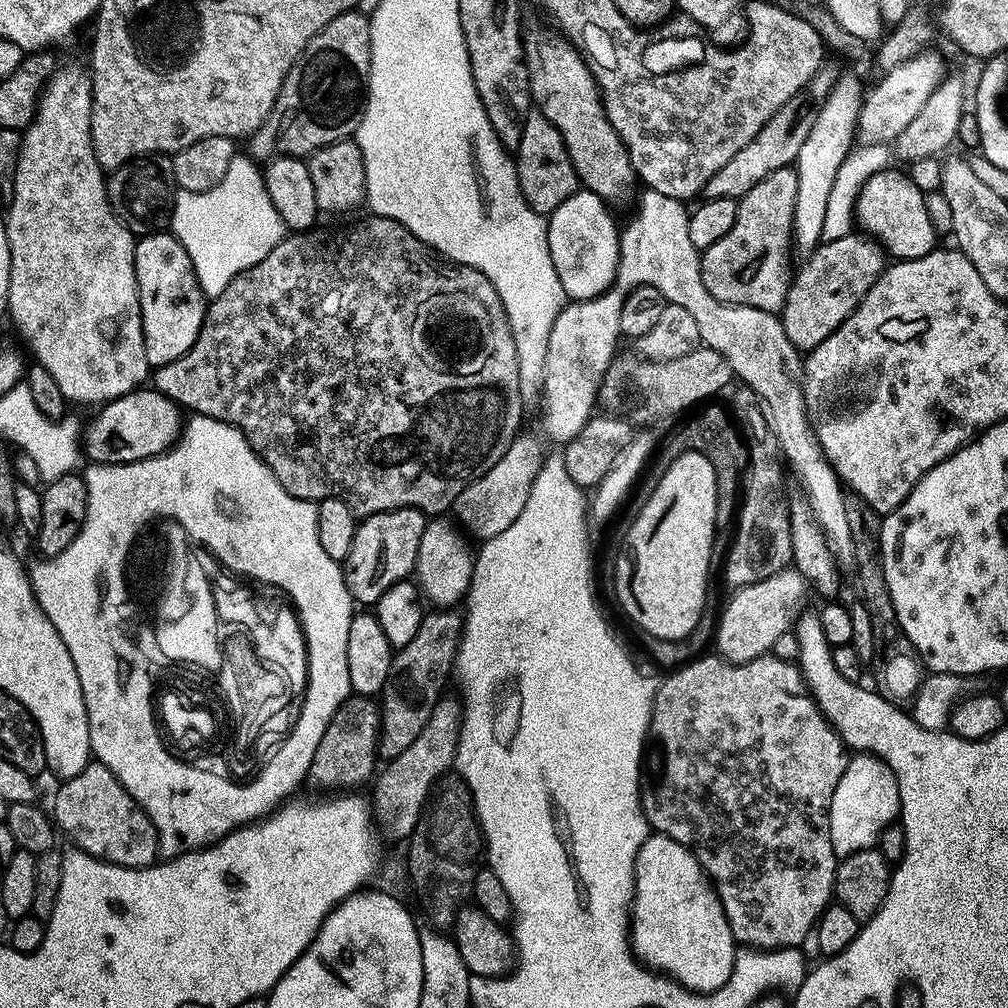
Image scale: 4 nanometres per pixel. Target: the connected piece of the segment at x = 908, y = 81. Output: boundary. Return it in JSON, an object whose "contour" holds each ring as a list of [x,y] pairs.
{"contour":[[[922,51],[914,58],[887,69],[876,88],[867,89],[864,102],[860,105],[858,125],[858,136],[863,143],[895,142],[898,134],[902,134],[902,130],[910,126],[914,114],[918,114],[922,106],[926,106],[926,98],[930,98],[930,94],[944,81],[946,75],[943,58],[932,51]]]}

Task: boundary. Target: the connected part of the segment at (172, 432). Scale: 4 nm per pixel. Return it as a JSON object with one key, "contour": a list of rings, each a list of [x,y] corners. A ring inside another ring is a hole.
{"contour":[[[148,386],[107,401],[97,412],[100,413],[82,428],[82,452],[92,464],[133,464],[151,456],[163,456],[182,435],[181,409]]]}

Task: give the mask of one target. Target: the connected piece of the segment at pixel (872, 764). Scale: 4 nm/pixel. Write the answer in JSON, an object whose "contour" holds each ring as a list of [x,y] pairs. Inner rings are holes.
{"contour":[[[856,754],[851,757],[838,782],[834,786],[834,798],[830,798],[830,842],[837,857],[843,858],[858,850],[873,847],[885,828],[900,815],[898,782],[878,756]]]}

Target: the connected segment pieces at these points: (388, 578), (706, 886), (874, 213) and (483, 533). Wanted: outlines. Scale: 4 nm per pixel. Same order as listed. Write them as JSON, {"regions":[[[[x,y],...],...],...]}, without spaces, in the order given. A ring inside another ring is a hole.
{"regions":[[[[399,508],[363,517],[357,523],[350,554],[342,562],[344,581],[353,601],[360,606],[374,606],[400,580],[407,580],[416,571],[418,546],[426,523],[425,513],[416,508]]],[[[650,834],[636,855],[636,895],[630,909],[632,951],[647,967],[678,981],[693,992],[713,992],[727,982],[736,961],[738,945],[732,936],[722,902],[704,873],[696,853],[674,838]]],[[[896,166],[882,168],[865,182],[858,194],[855,223],[859,231],[875,240],[889,257],[896,260],[922,258],[937,247],[938,240],[934,226],[930,226],[930,214],[926,214],[925,195],[914,186],[907,171],[899,172]]],[[[517,435],[505,456],[494,463],[486,474],[482,474],[482,478],[470,482],[470,486],[458,494],[454,505],[455,519],[465,533],[473,532],[477,541],[483,542],[502,534],[502,530],[506,530],[506,526],[510,526],[510,522],[522,514],[522,506],[526,506],[530,486],[544,464],[546,453],[538,437],[524,435]]]]}

